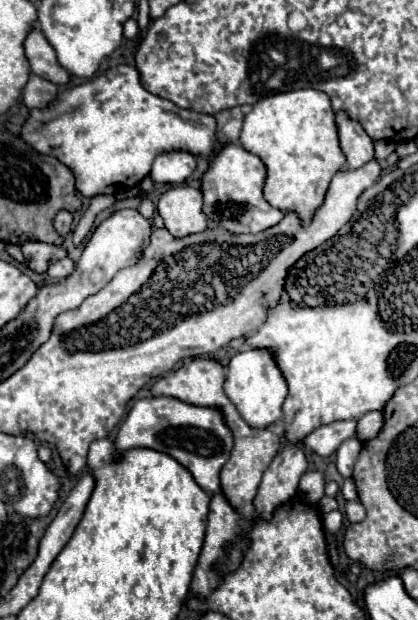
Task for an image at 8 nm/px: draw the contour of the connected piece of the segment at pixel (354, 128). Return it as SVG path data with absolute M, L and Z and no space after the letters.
M336 112L336 124L340 134L340 146L346 154L346 166L350 170L362 168L374 160L374 142L358 122L352 122L344 112Z

